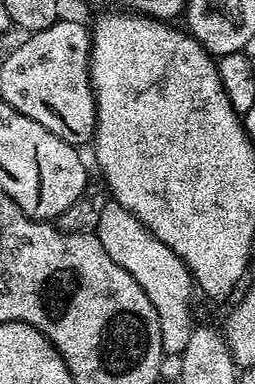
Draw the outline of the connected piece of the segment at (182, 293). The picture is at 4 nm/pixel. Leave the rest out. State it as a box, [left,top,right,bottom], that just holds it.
[95,200,193,356]

